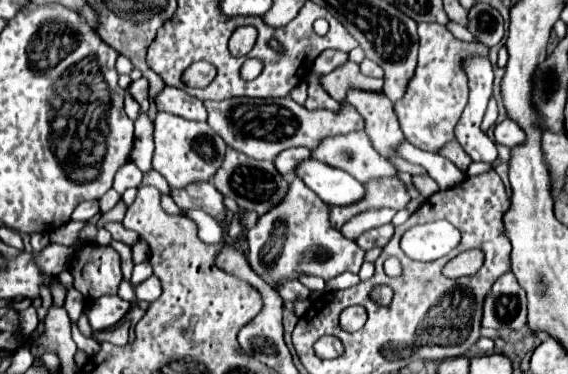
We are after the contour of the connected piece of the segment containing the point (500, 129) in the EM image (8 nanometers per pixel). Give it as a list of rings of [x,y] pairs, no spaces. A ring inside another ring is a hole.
[[[505,118],[503,122],[499,122],[495,126],[495,142],[503,144],[503,146],[515,146],[515,144],[523,142],[523,130],[519,130],[519,126],[515,126],[515,122]]]

